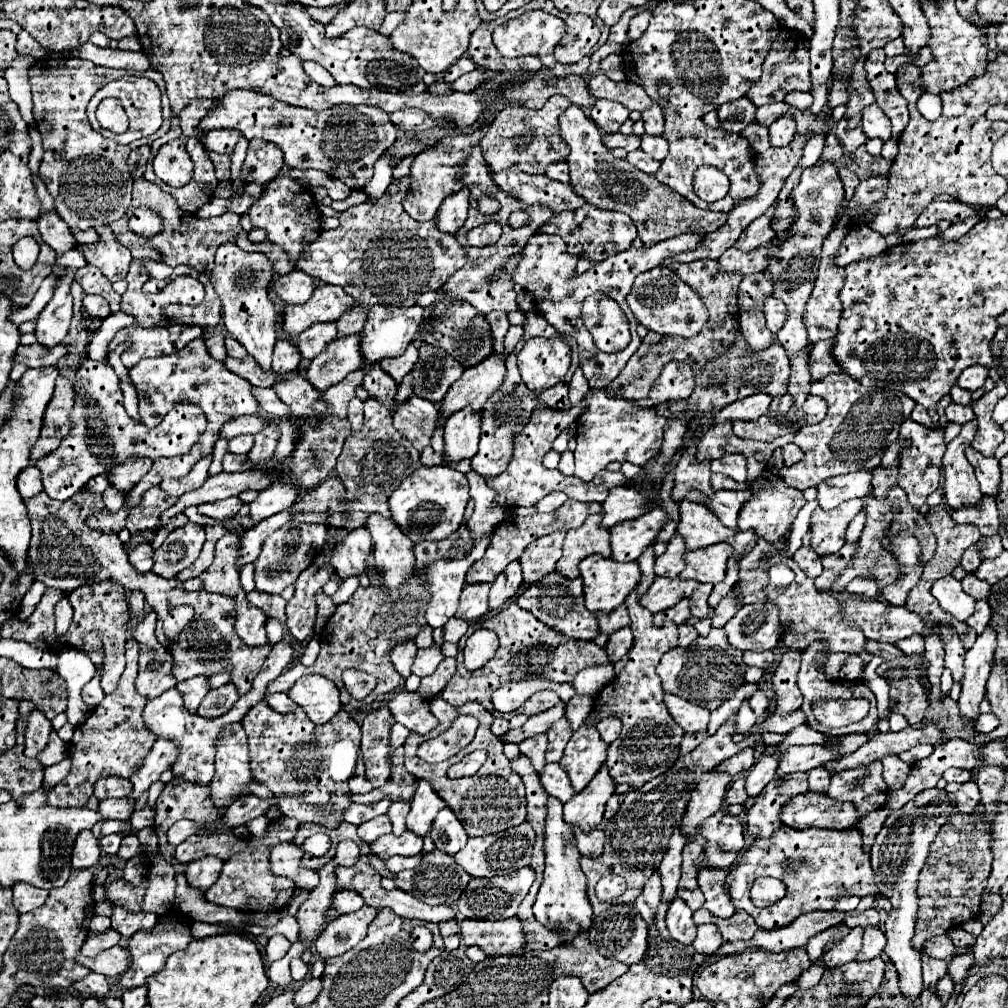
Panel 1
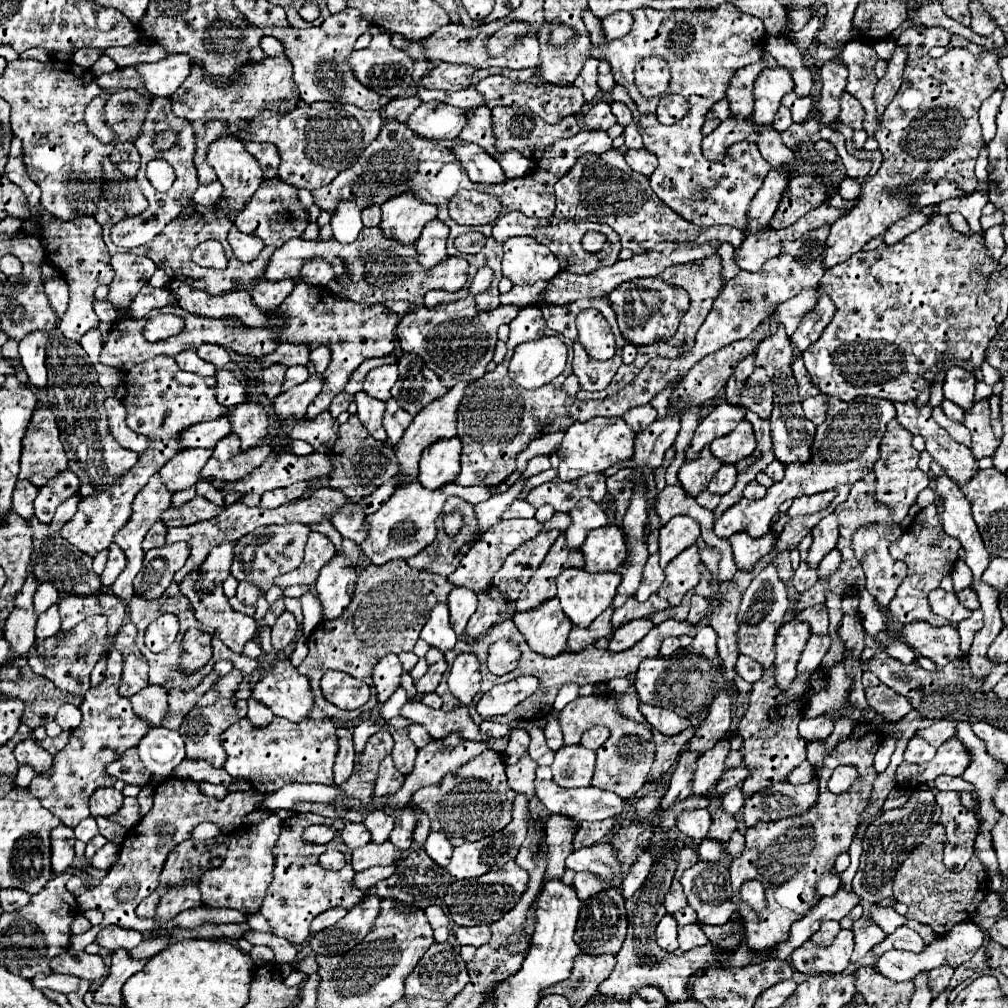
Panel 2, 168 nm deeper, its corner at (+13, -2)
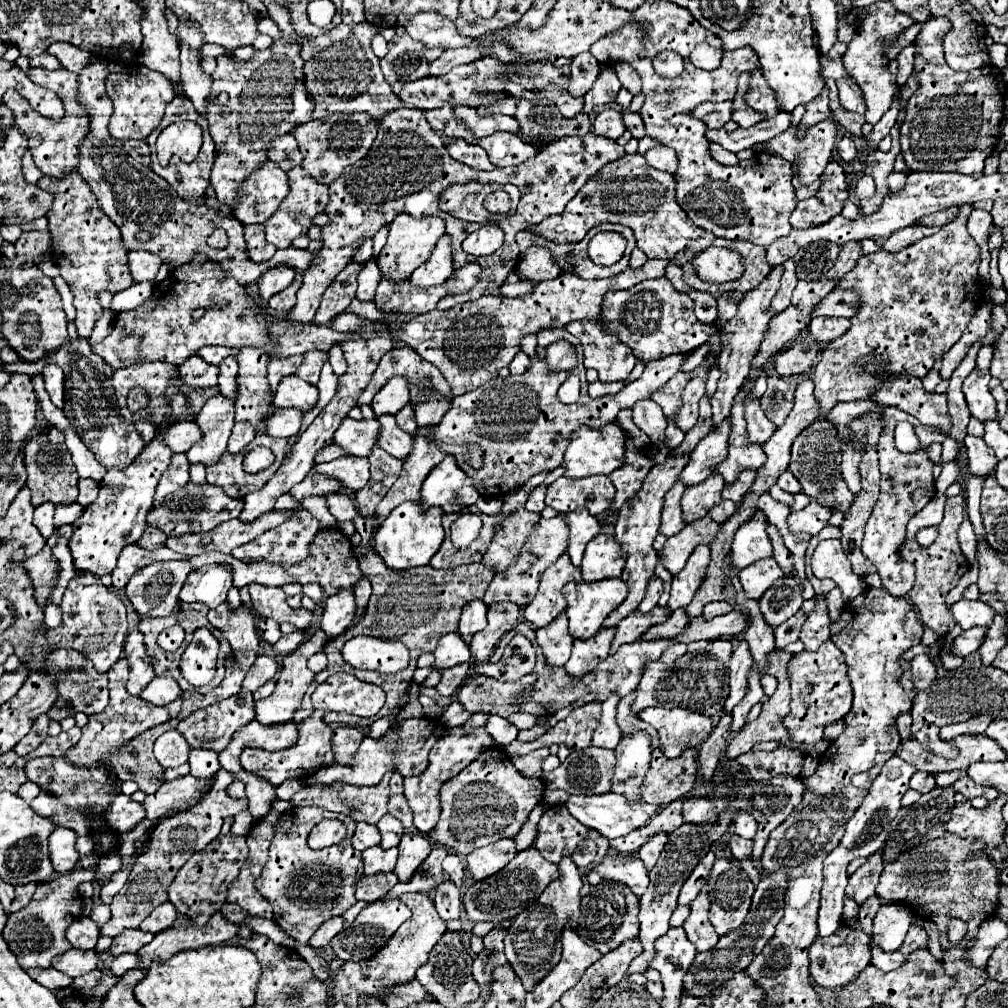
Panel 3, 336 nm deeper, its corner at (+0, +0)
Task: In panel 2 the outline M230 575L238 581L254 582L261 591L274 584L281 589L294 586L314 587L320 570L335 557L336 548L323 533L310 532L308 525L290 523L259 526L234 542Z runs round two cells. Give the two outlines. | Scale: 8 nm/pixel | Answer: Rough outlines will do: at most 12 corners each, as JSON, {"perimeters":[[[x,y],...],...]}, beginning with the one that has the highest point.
{"perimeters":[[[308,525],[259,526],[234,542],[230,575],[270,589],[304,558]],[[310,532],[296,570],[276,578],[281,589],[314,587],[336,548],[323,533]]]}

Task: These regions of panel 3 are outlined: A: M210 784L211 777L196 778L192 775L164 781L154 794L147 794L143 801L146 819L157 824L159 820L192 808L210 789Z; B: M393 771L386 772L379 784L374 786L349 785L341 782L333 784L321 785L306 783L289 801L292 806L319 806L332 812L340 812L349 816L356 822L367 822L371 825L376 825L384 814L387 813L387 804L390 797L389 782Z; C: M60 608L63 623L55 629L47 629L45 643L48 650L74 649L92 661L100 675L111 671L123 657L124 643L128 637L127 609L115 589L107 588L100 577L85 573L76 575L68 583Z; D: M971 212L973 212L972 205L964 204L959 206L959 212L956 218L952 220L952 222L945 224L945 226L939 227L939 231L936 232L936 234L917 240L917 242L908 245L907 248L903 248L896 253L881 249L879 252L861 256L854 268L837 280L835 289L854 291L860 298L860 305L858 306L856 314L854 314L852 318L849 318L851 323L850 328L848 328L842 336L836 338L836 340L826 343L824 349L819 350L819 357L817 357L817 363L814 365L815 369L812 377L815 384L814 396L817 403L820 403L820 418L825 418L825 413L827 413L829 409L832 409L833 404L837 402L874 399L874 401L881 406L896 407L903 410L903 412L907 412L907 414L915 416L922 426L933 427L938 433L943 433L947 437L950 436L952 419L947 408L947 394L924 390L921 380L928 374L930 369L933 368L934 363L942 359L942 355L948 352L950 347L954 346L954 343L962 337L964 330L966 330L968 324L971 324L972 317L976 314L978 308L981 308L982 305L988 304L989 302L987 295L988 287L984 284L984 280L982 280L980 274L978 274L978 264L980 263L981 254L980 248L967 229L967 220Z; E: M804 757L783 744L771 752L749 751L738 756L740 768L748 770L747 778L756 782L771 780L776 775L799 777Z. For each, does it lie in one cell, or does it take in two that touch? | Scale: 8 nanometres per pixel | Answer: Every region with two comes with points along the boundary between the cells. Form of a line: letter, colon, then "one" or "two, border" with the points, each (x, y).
A: one
B: one
C: one
D: two, border (920, 381), (912, 376), (895, 376), (874, 394), (874, 398)
E: one

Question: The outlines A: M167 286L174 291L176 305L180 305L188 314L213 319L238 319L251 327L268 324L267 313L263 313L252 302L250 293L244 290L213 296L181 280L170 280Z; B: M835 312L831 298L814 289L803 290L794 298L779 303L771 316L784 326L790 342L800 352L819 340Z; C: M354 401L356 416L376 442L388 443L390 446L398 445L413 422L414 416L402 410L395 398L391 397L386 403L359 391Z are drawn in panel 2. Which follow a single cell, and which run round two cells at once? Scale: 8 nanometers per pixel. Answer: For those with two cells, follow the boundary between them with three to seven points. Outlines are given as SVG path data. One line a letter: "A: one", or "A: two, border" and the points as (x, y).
A: one
B: two, border (820, 292), (817, 302), (800, 320), (798, 326), (789, 336)
C: two, border (386, 403), (381, 423), (387, 436), (387, 442)

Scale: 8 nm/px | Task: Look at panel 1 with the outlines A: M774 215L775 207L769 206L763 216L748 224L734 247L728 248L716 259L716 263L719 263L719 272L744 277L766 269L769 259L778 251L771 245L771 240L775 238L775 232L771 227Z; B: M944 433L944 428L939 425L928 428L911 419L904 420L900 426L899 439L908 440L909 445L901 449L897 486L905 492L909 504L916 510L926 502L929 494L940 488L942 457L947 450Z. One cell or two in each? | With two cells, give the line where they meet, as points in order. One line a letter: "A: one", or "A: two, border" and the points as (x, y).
A: two, border (770, 243), (755, 247), (750, 251), (742, 251), (734, 247)
B: one

